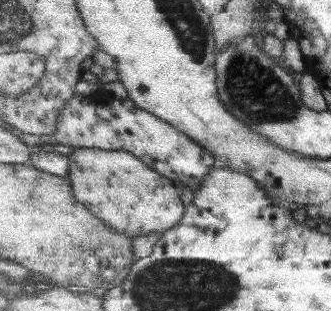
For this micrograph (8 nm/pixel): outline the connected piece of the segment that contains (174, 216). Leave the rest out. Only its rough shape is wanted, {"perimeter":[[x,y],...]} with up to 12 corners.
{"perimeter":[[76,148],[76,195],[112,229],[163,235],[177,182],[126,150]]}

